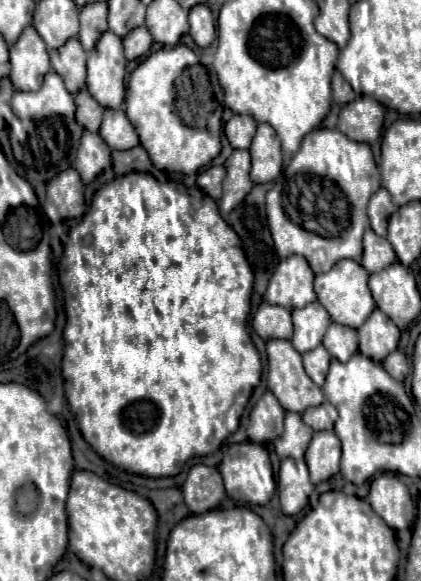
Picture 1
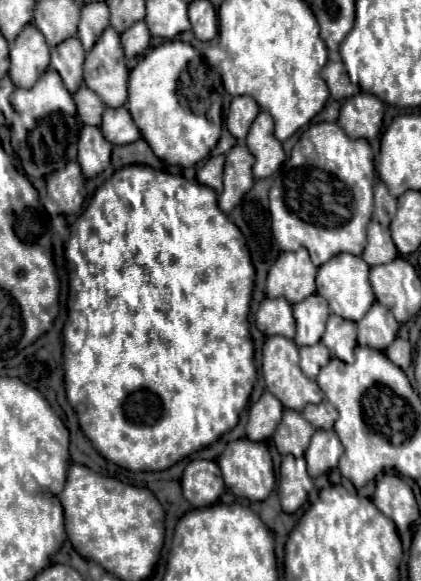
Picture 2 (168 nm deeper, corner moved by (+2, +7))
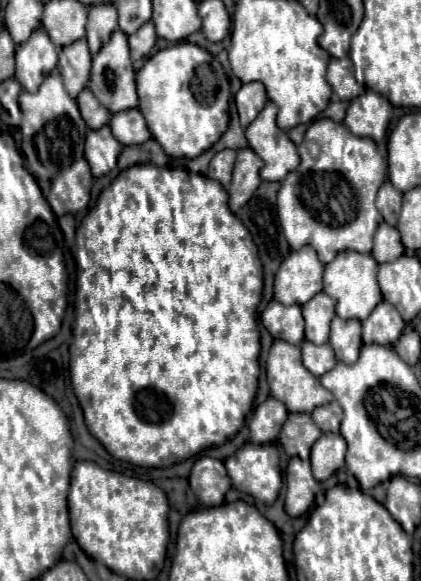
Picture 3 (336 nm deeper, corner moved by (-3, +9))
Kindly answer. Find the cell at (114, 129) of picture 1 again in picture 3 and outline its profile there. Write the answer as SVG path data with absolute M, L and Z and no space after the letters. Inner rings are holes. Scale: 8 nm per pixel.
M127 109L127 111L113 113L109 127L115 139L119 139L119 143L123 145L139 145L151 137L147 123L139 109Z

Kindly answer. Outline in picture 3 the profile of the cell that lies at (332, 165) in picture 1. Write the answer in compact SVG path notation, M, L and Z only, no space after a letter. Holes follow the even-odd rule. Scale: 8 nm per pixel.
M331 119L313 121L305 133L305 141L315 141L321 147L321 155L317 159L311 159L311 173L291 171L283 179L281 189L277 193L277 213L287 243L291 245L291 249L301 249L305 245L315 247L321 263L333 261L337 253L347 249L359 253L371 253L373 233L381 219L375 207L375 195L381 183L385 181L385 169L387 169L387 163L377 151L377 145L371 139L359 139L351 135L351 131L347 131L343 123Z

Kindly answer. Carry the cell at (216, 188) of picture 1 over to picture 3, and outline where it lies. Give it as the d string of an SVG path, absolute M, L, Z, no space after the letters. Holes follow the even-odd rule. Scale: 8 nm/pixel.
M223 149L223 151L215 153L215 157L209 163L207 177L213 179L213 181L219 181L227 189L229 183L231 183L233 163L235 163L235 151L233 149Z

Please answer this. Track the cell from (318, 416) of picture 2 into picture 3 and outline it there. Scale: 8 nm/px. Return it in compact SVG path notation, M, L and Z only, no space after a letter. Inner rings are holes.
M331 401L327 405L317 407L311 413L311 419L317 423L317 427L321 431L331 431L331 433L339 433L339 425L343 419L343 409L339 407L337 401Z

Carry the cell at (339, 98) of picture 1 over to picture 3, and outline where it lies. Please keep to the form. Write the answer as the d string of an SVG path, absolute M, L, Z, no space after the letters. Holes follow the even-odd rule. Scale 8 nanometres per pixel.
M349 57L331 59L327 67L327 81L333 87L333 93L343 101L351 101L355 99L355 95L359 95L359 85L355 81L353 63Z

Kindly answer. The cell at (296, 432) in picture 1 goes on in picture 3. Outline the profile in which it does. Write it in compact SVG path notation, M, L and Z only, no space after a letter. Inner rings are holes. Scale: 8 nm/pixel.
M291 413L287 423L283 425L283 431L279 435L279 443L283 445L287 455L297 455L303 461L309 461L311 445L315 443L315 437L319 437L321 431L313 423L313 419L307 413Z

